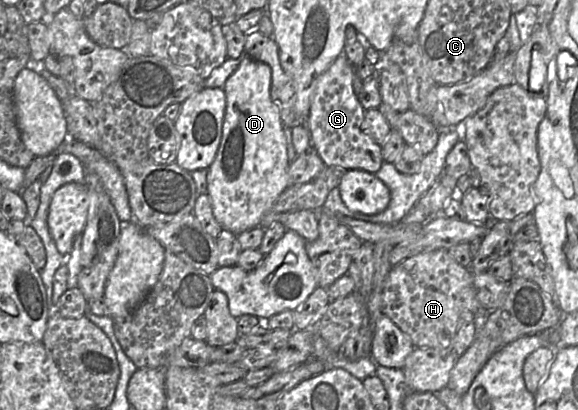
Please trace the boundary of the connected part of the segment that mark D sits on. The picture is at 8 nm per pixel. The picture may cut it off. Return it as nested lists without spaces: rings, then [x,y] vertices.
[[[246,56],[224,85],[226,111],[220,145],[207,172],[207,194],[216,221],[224,230],[235,235],[258,227],[262,216],[288,188],[290,162],[279,107],[270,95],[271,76],[272,71],[268,64]]]

